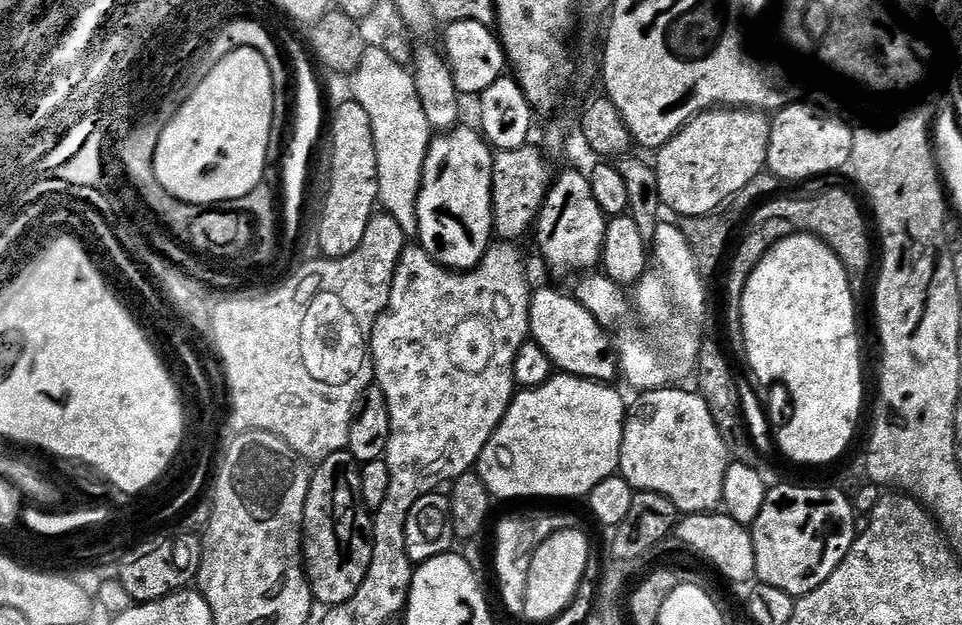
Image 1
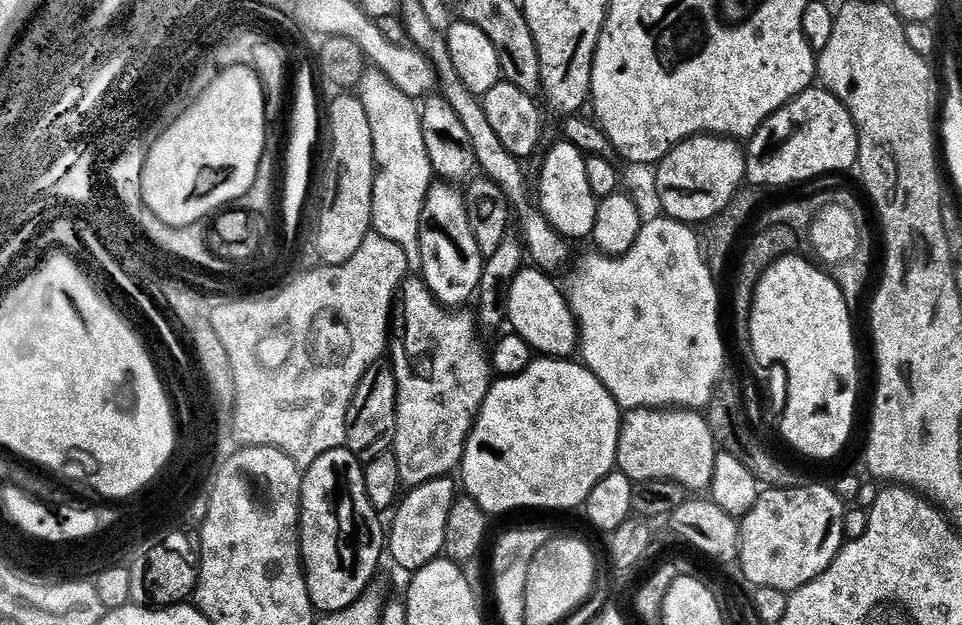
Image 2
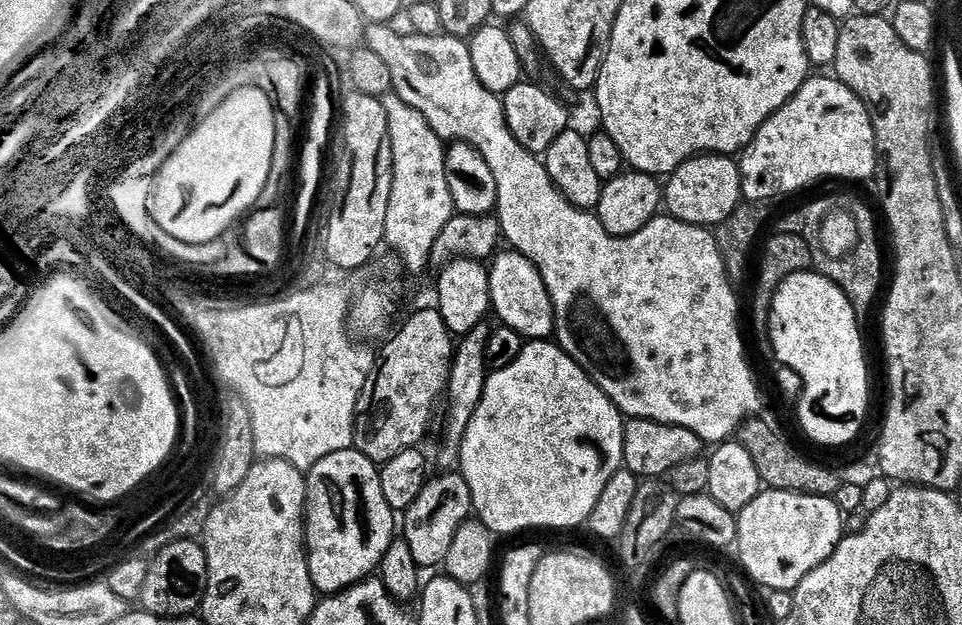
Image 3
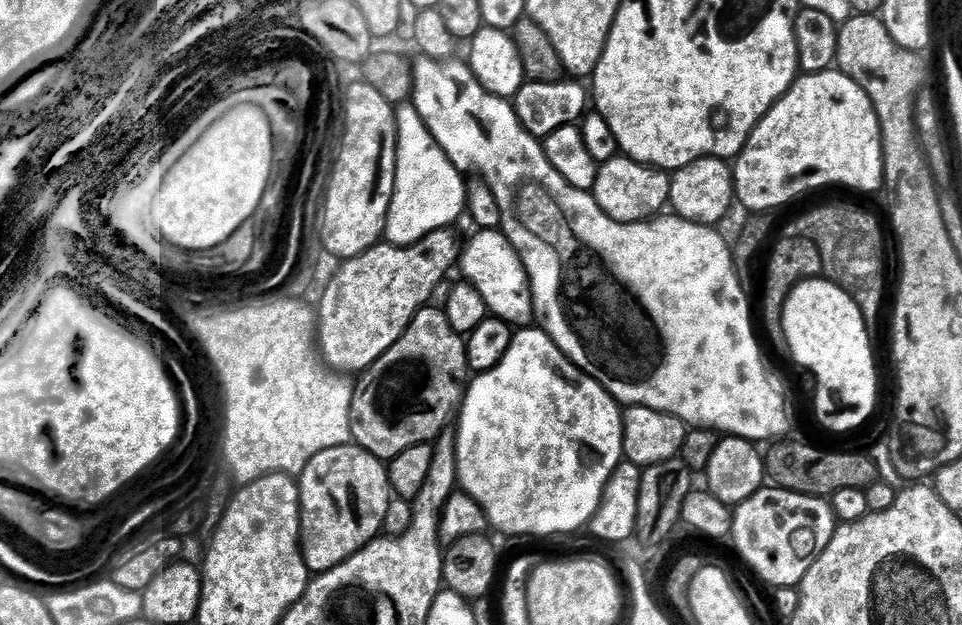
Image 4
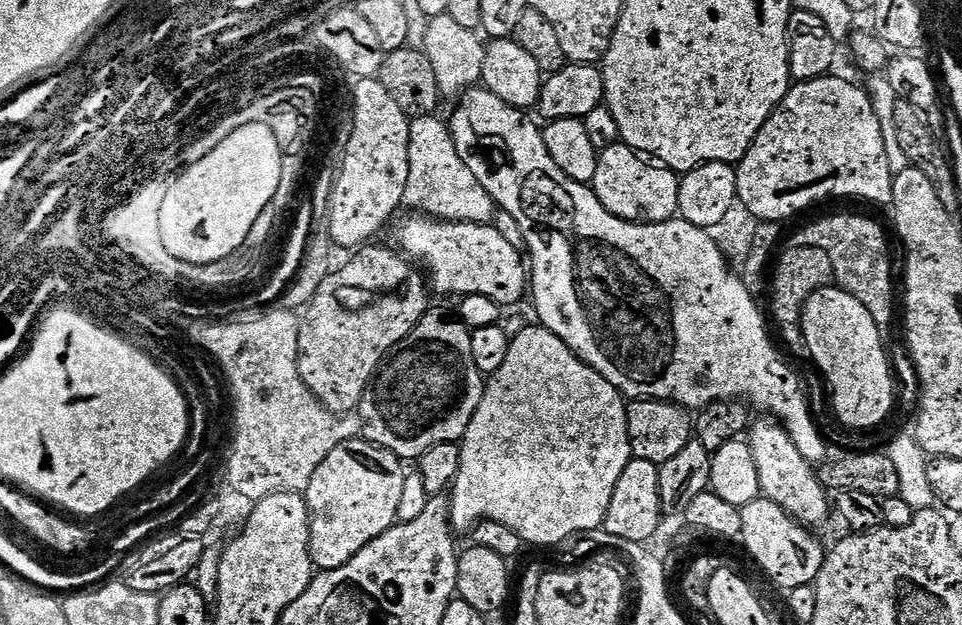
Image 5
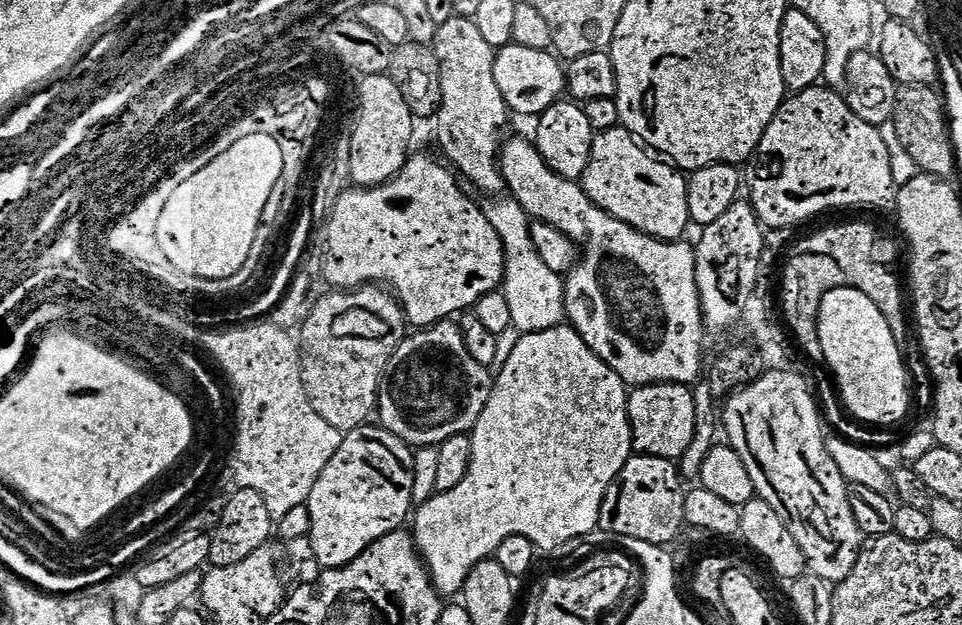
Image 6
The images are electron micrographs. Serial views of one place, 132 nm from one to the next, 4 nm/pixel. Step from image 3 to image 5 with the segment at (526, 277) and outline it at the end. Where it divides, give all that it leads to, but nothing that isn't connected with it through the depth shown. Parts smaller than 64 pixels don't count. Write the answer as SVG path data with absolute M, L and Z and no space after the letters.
M412 214L400 228L400 244L403 255L415 258L426 269L427 279L435 291L437 288L440 292L457 292L460 298L482 294L501 306L516 304L523 296L525 299L525 261L494 226Z

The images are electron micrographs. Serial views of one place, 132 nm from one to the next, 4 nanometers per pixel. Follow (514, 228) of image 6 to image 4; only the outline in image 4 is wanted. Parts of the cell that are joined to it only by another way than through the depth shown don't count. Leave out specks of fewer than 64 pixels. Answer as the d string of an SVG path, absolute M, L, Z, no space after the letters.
M410 102L399 105L396 108L394 198L384 227L387 243L408 248L439 228L452 228L455 220L465 215L468 203L466 180L460 176L463 176L461 169L455 168L452 159L440 149L416 107Z

